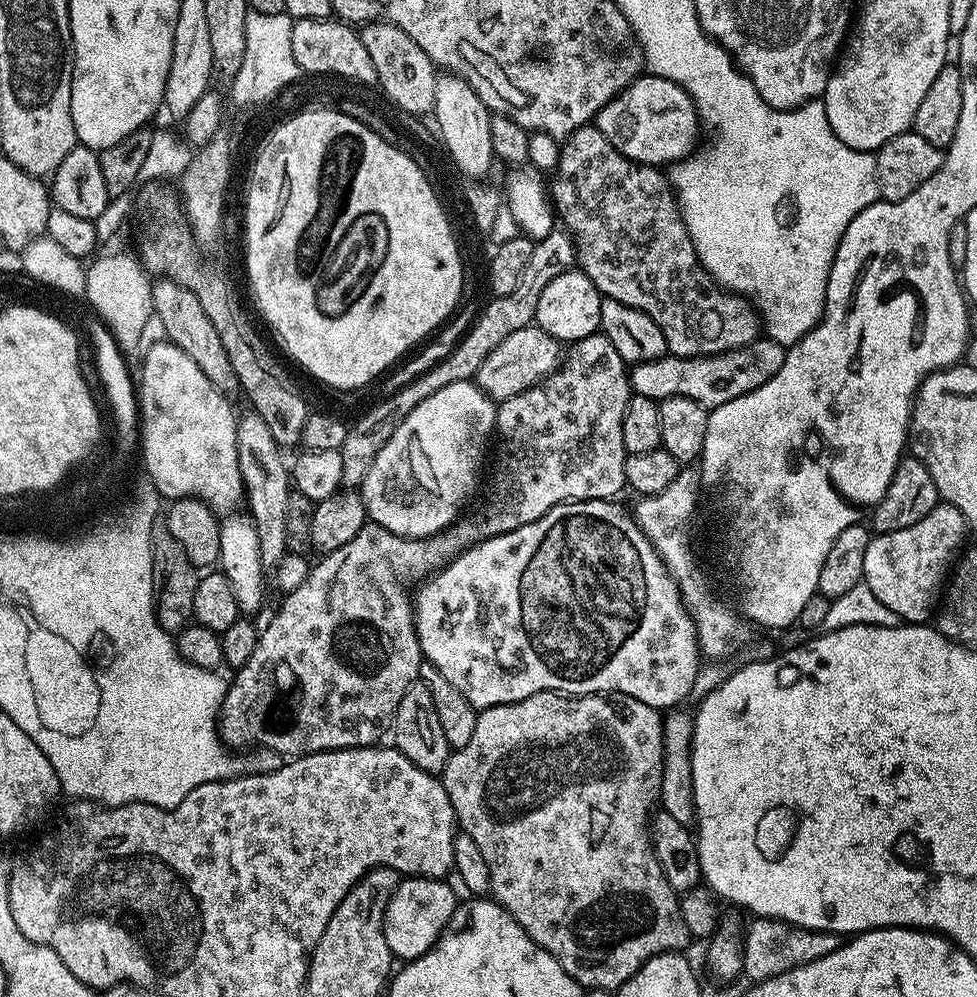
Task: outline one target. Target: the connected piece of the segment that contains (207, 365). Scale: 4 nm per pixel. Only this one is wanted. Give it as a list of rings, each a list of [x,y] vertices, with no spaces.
[[[156,278],[151,281],[153,313],[162,318],[166,337],[171,343],[186,350],[191,360],[202,369],[202,374],[210,378],[213,386],[222,393],[235,393],[240,387],[238,378],[234,374],[234,366],[230,366],[230,354],[222,346],[222,338],[218,338],[218,330],[206,310],[202,310],[202,302],[186,286],[173,280]]]

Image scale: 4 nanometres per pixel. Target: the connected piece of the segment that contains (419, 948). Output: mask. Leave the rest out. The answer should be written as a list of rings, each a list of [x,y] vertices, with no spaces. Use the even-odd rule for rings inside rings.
[[[410,876],[397,883],[392,897],[384,911],[384,933],[386,946],[390,946],[397,961],[417,960],[426,950],[432,948],[441,930],[454,912],[458,897],[444,878],[431,876]]]

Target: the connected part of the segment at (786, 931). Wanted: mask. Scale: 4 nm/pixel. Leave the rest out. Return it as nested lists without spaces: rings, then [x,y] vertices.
[[[752,918],[747,921],[742,947],[744,950],[743,975],[749,981],[769,980],[778,974],[786,974],[803,964],[814,962],[818,958],[826,958],[826,954],[834,954],[842,943],[841,937],[834,932],[811,932],[781,920],[765,920]]]

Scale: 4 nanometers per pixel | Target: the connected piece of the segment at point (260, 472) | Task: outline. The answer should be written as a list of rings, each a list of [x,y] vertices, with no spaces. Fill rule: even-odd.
[[[245,411],[236,421],[238,470],[242,474],[246,512],[258,530],[258,554],[266,570],[275,569],[276,563],[288,552],[286,546],[286,498],[294,491],[290,483],[290,468],[280,455],[282,449],[274,442],[266,422],[256,412]]]

